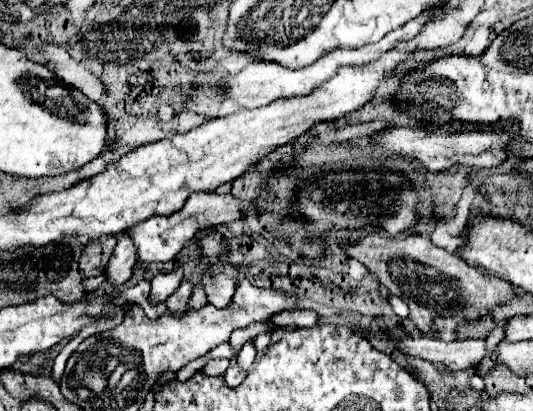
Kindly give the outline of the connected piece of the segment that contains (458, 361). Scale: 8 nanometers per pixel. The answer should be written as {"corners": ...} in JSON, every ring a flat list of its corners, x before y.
{"corners":[[420,334,396,338,398,348,404,354,418,356,432,364,442,362,450,370,466,370,476,366,482,358,486,358,486,340,452,340,444,342,438,338,426,338]]}

